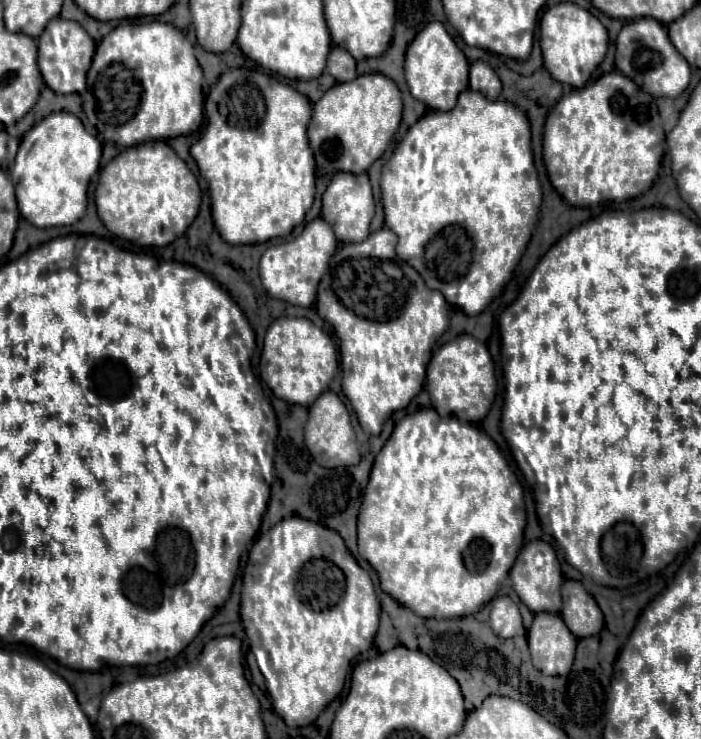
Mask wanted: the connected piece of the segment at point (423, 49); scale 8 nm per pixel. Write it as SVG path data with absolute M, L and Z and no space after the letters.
M430 22L412 40L408 46L404 74L412 96L432 110L452 110L456 106L458 94L468 88L468 60L442 22Z

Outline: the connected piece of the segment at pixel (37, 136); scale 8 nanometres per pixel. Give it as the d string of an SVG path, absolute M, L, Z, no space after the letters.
M56 112L38 122L22 138L14 163L9 169L9 176L15 187L15 196L20 214L38 228L48 226L68 226L80 220L86 212L86 192L90 180L98 174L102 146L96 136L86 132L82 122L70 112Z

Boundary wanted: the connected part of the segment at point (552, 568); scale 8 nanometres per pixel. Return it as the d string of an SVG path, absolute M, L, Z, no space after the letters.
M542 540L528 542L522 552L518 554L512 570L510 570L512 586L518 594L518 598L532 610L532 612L560 612L562 600L560 600L560 586L562 586L562 570L560 562L556 558L556 552L550 544Z

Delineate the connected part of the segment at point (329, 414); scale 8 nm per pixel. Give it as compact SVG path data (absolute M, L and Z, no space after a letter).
M324 392L318 402L310 406L310 418L304 428L304 442L312 454L312 458L324 466L324 468L338 468L338 466L350 466L360 462L360 448L356 434L350 424L350 414L344 402L334 392Z

